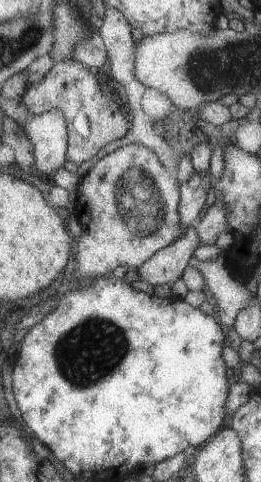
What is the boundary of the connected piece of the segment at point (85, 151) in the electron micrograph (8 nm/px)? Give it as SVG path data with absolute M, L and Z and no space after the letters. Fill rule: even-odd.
M74 60L56 63L38 84L28 84L20 98L31 115L39 115L52 109L62 112L68 131L67 160L78 166L94 158L98 150L108 142L122 138L131 128L130 122L120 111L120 104L102 94L96 77L88 69Z

